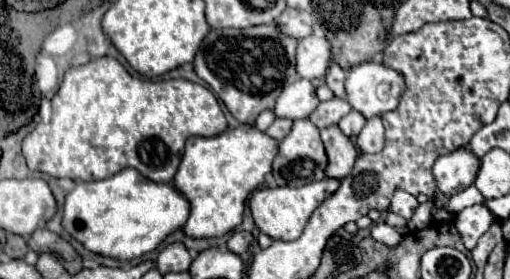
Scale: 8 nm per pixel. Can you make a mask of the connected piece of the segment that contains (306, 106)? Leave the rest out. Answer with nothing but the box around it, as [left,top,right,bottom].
[273,79,319,121]

